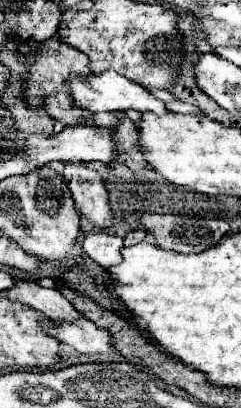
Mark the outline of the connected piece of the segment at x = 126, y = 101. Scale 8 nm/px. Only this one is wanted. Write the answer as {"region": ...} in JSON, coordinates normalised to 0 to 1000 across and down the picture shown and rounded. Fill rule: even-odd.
{"region":[[[444,169],[436,179],[369,179],[361,189],[336,189],[336,184],[303,184],[286,189],[278,199],[278,213],[286,213],[286,228],[303,238],[303,257],[311,262],[336,262],[336,267],[361,267],[378,277],[419,277],[419,272],[519,272],[519,267],[560,267],[560,272],[635,272],[651,282],[676,282],[693,277],[676,248],[643,243],[610,218],[593,218],[585,208],[568,208],[560,199],[535,199],[527,189],[494,184],[485,174],[469,169]]]}

